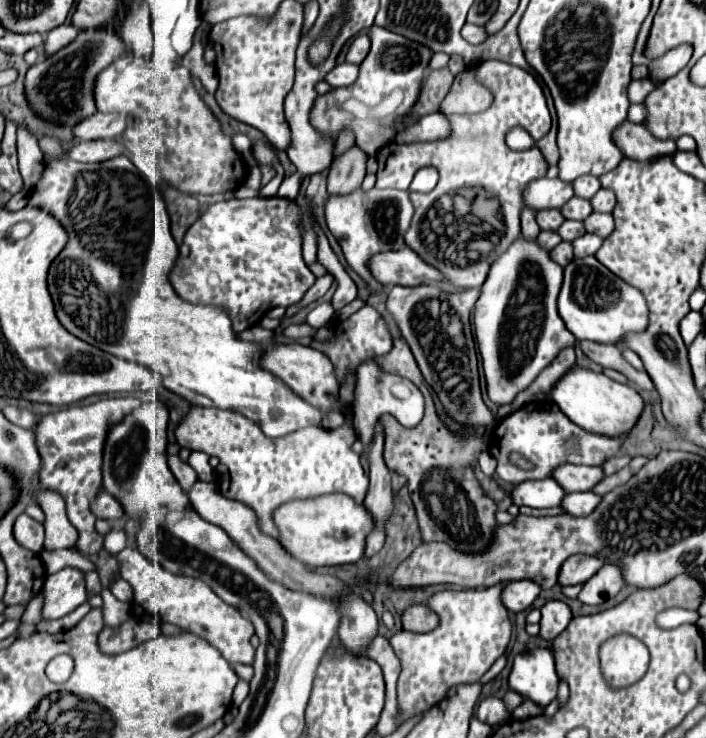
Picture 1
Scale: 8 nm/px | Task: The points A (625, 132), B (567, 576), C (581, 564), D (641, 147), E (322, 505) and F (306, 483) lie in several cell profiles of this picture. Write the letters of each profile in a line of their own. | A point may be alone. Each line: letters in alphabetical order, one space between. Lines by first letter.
A D
B C
E
F

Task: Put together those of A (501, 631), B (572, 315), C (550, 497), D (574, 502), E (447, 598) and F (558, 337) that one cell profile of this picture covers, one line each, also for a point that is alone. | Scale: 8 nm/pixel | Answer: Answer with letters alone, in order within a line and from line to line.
A E
B
C
D
F

